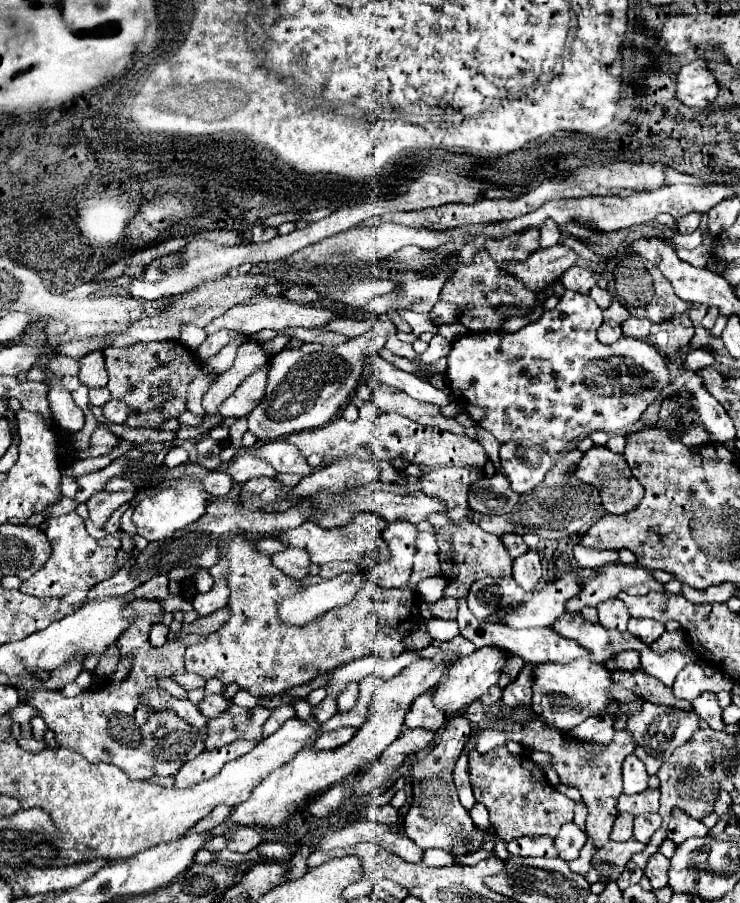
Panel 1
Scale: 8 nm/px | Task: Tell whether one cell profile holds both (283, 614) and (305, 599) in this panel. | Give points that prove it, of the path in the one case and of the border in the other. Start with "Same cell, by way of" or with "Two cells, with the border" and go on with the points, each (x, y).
Same cell, by way of (294, 606)

